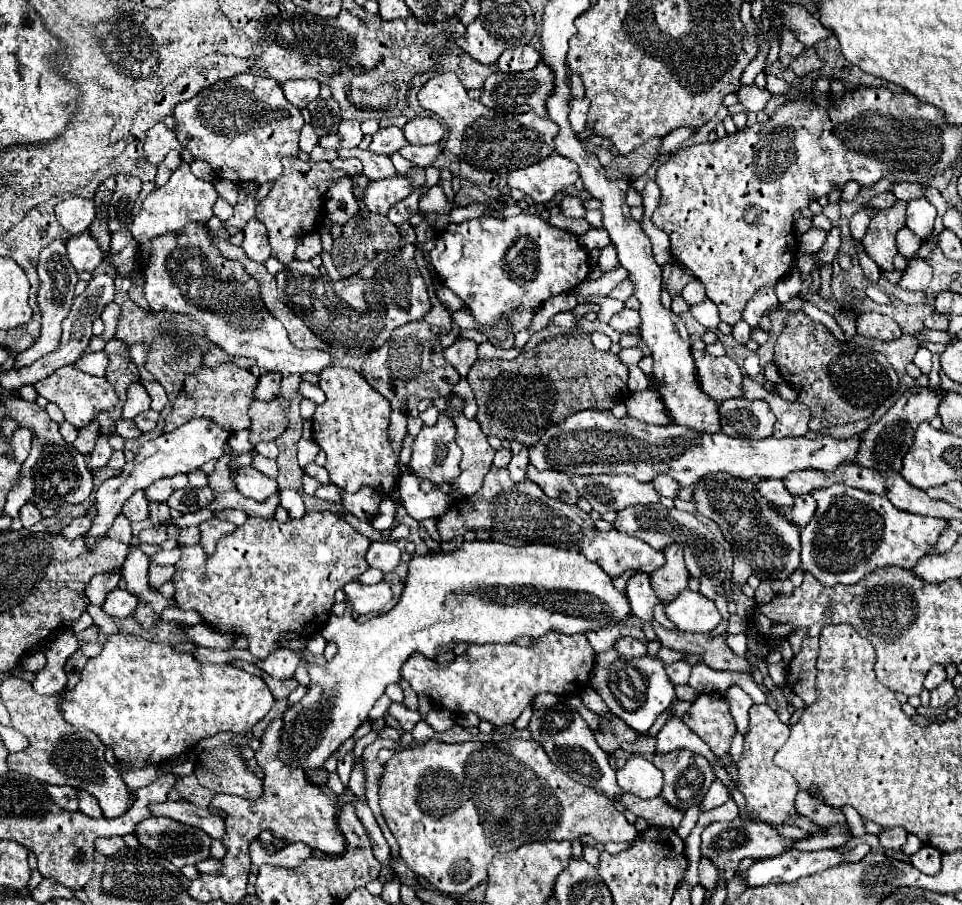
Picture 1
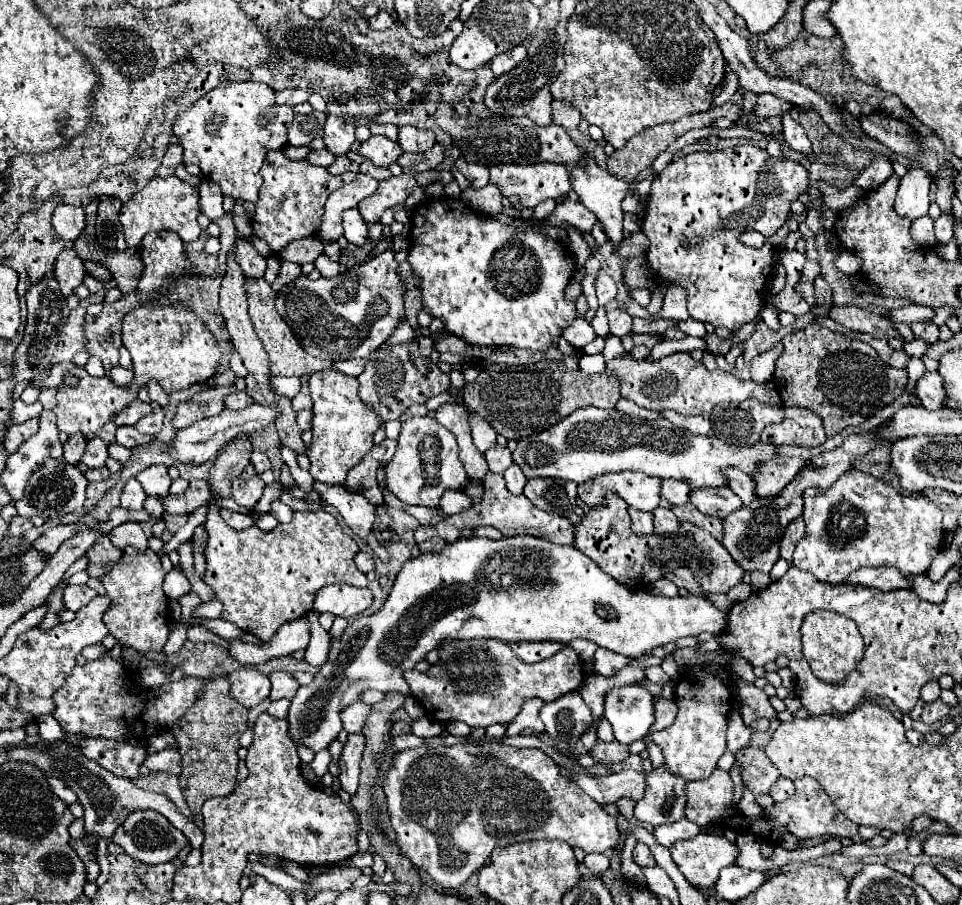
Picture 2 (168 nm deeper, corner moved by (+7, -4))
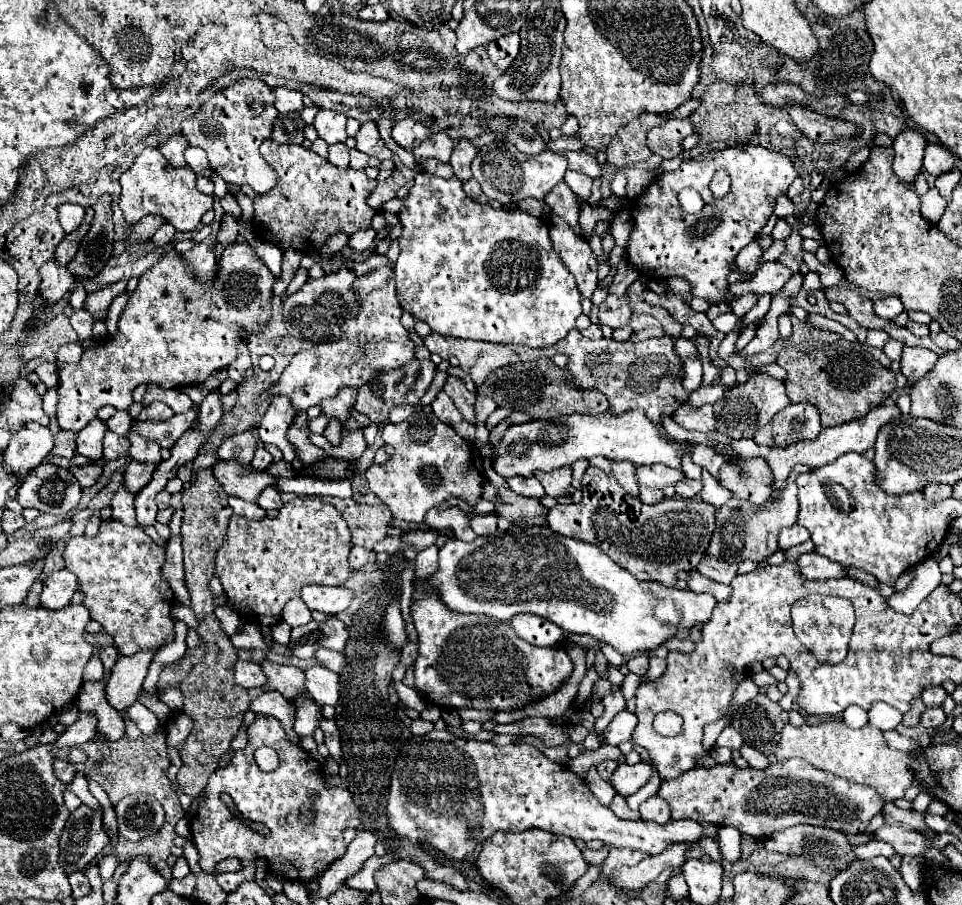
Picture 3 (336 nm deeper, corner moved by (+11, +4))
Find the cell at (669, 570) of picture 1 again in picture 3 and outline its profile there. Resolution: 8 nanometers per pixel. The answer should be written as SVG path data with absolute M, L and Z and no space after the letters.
M640 485L640 499L644 503L656 503L656 501L664 499L664 493L662 493L662 489L652 489L652 487Z

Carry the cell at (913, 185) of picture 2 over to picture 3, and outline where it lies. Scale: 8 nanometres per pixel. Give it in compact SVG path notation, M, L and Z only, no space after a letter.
M904 127L896 137L894 137L894 169L898 177L906 183L912 183L916 175L922 171L922 155L926 147L926 139L922 137L920 131L912 127Z

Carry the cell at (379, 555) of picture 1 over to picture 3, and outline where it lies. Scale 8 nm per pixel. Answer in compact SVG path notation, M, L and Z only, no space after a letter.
M352 547L350 551L350 557L348 557L348 563L352 569L362 569L366 563L372 563L376 559L376 553L374 551L368 551L364 547Z

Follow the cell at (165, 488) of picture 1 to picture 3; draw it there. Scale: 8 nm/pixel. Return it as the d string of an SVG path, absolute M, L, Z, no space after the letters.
M130 433L128 435L128 441L130 441L130 451L128 455L136 461L152 461L152 463L160 463L162 457L160 457L160 445L152 439L144 439L142 435L138 433Z

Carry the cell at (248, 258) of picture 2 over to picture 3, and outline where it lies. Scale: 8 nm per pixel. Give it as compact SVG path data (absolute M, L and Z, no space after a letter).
M232 243L224 249L218 259L216 279L212 281L198 281L192 267L180 253L162 253L158 263L140 277L136 291L130 295L120 315L118 331L112 337L104 335L102 339L96 339L96 347L86 349L78 363L66 363L58 369L60 387L56 421L60 429L74 433L82 431L104 405L112 405L118 411L128 409L132 405L132 391L142 383L156 383L162 389L182 389L186 385L204 383L212 371L230 367L230 363L238 357L238 341L258 333L272 319L274 281L276 277L268 271L260 257L256 257L256 251L248 243Z

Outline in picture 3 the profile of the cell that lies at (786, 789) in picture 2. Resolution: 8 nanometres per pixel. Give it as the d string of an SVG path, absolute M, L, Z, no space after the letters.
M742 745L740 747L740 755L746 759L746 763L750 765L750 767L766 767L768 765L768 757L766 755L762 755L758 749L754 749L754 747L750 747L750 745Z

